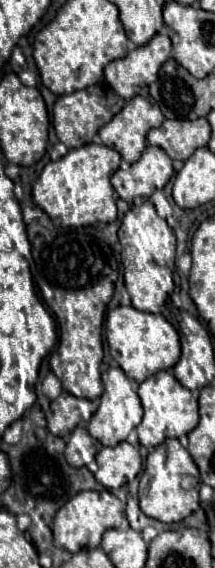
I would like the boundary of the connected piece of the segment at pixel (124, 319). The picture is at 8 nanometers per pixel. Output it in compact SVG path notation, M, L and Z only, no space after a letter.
M119 306L109 312L105 326L111 356L119 362L123 372L139 384L155 372L171 370L175 366L175 360L179 360L179 332L163 314L149 314L139 312L133 306Z

